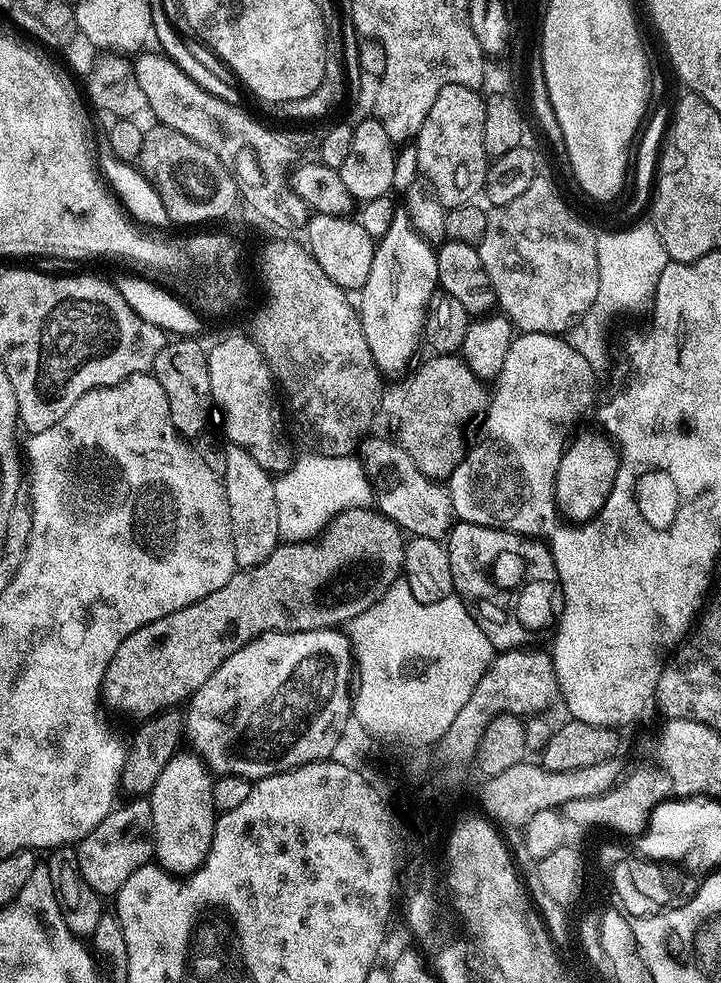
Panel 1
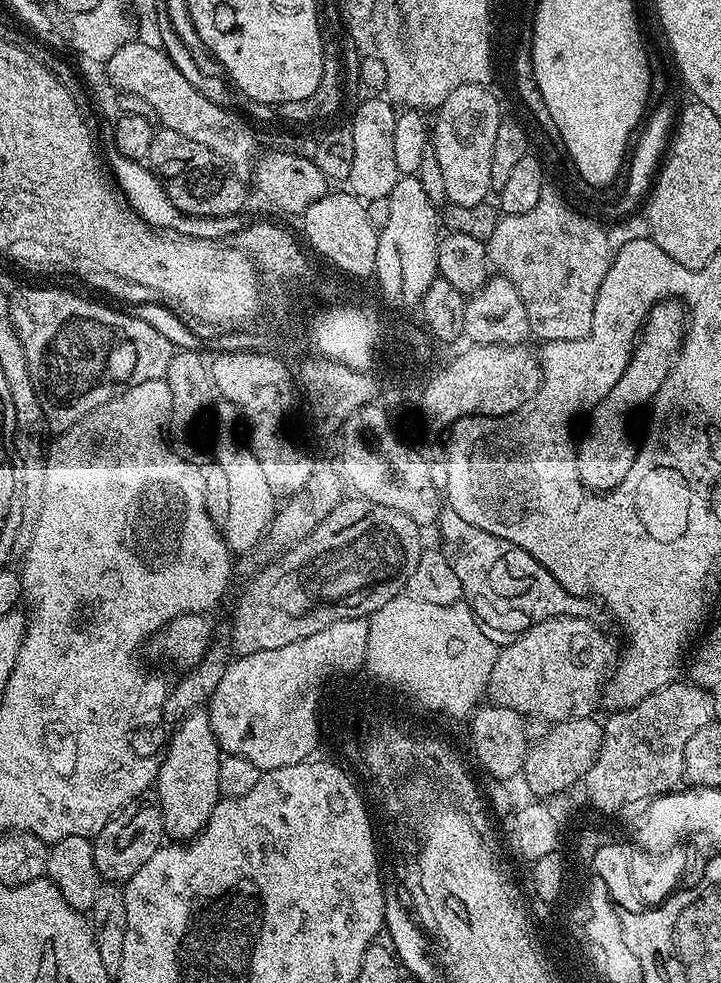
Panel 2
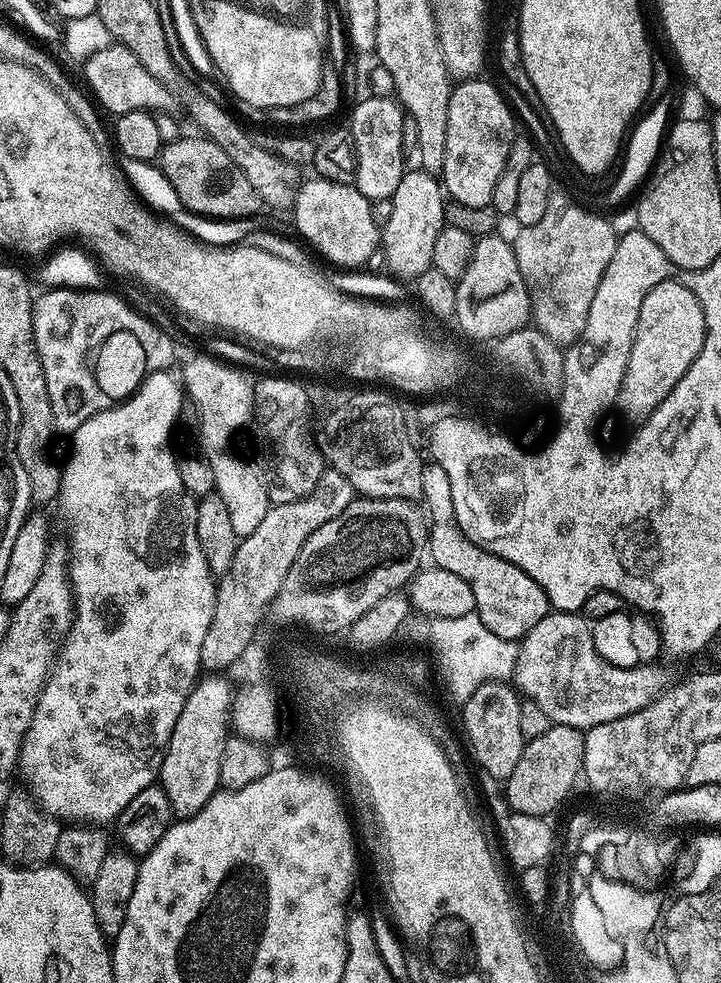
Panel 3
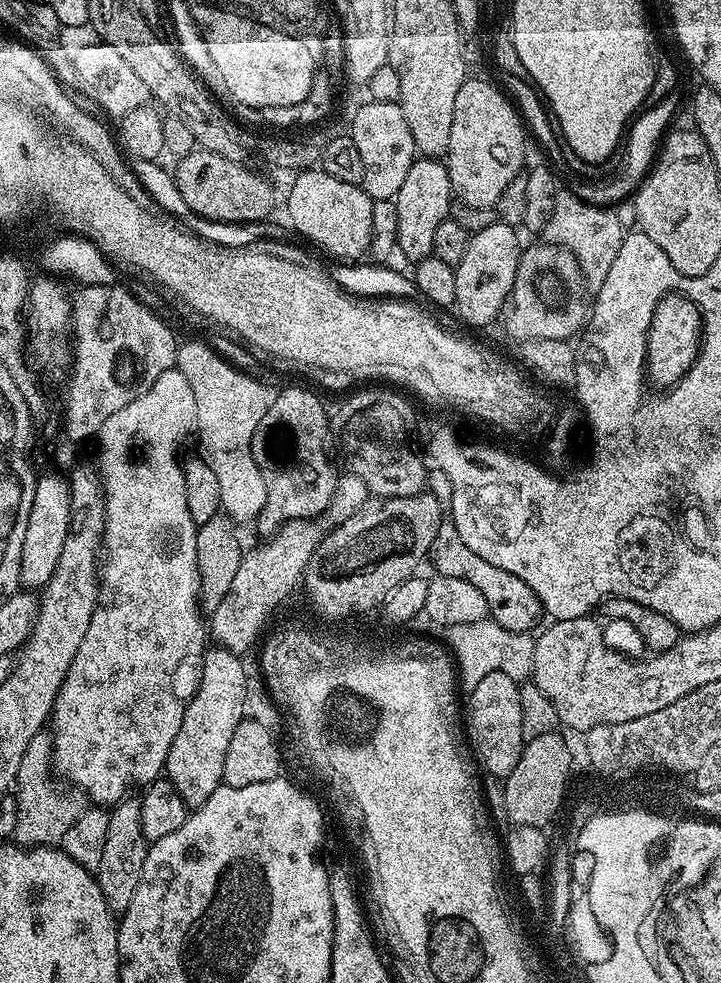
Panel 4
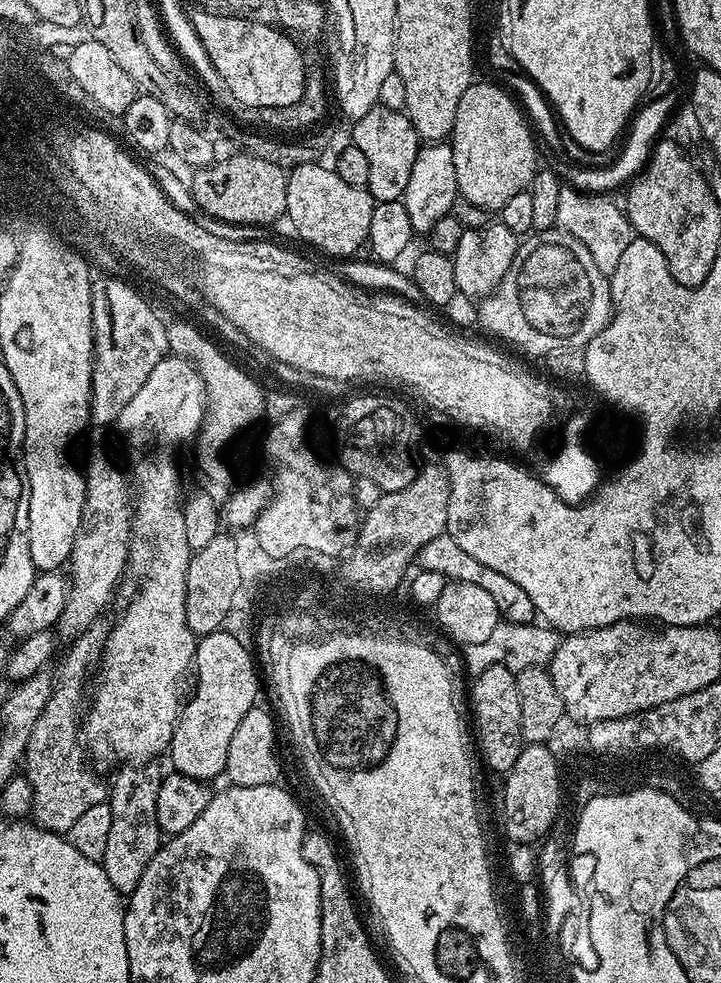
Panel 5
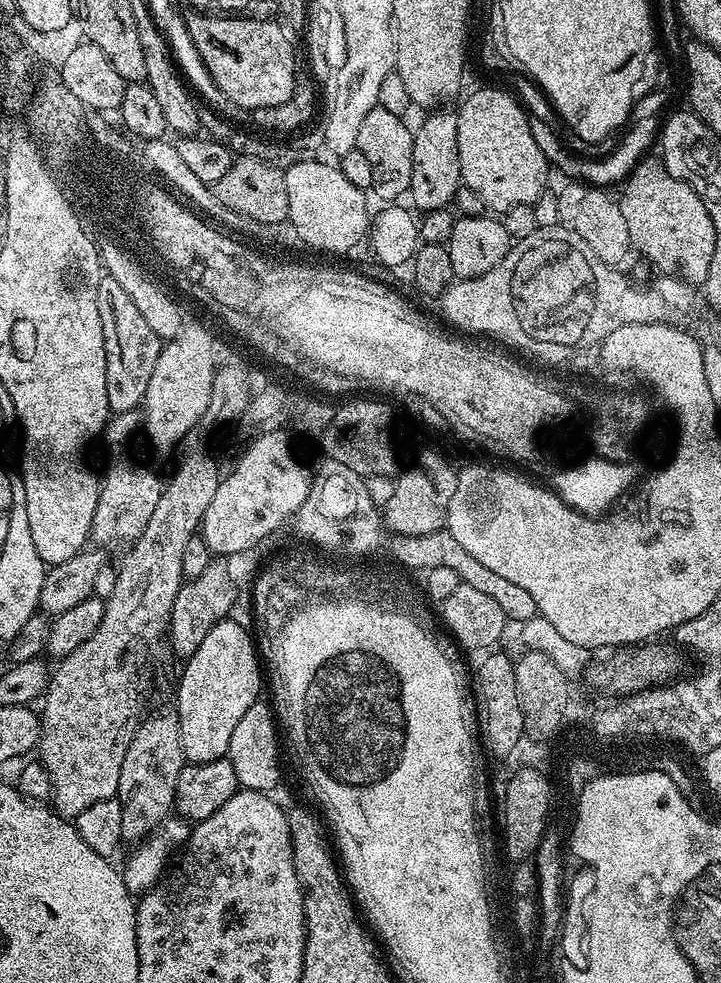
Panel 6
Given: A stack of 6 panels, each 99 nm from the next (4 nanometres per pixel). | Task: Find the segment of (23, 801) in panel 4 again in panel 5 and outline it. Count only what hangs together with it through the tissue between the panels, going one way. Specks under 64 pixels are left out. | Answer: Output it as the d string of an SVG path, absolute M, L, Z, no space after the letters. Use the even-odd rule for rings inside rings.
M93 626L83 636L71 641L69 648L72 649L65 654L60 669L54 672L54 687L46 702L46 710L42 710L38 722L34 722L34 730L30 730L30 738L24 751L22 772L33 790L30 816L36 827L45 828L48 832L67 834L70 826L74 826L74 821L84 811L90 810L90 806L105 803L110 796L109 785L103 784L92 773L93 765L86 759L85 749L82 747L80 699L83 696L85 699L86 689L90 684L88 671L91 668L93 671L102 648L102 632L98 629L99 627Z

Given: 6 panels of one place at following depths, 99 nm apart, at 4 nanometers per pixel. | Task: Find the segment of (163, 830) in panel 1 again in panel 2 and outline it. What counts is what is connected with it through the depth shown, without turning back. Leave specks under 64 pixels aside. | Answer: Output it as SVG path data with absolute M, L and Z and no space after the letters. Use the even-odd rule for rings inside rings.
M207 711L189 713L173 732L176 733L168 744L168 753L160 760L160 773L156 776L154 790L162 806L165 837L176 842L187 842L203 830L206 822L210 822L214 806L222 799L218 786L222 753Z

